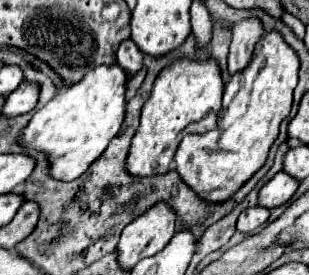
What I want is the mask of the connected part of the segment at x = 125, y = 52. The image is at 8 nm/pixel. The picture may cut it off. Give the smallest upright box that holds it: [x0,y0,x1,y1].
[116,39,142,77]

